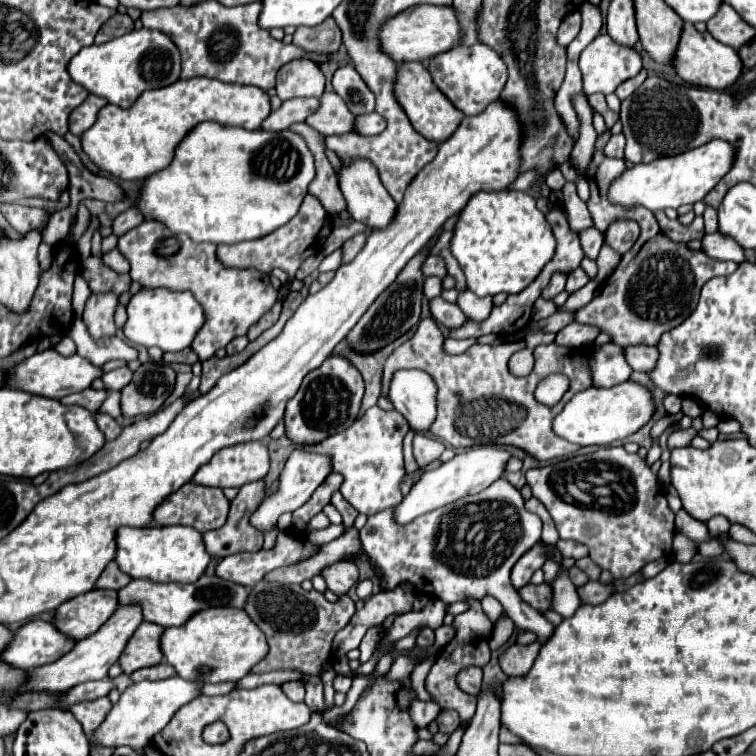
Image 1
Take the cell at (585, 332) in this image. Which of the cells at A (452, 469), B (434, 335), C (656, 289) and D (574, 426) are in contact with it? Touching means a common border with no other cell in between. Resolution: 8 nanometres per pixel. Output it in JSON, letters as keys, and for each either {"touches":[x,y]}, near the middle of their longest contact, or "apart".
{"A":"apart","B":{"touches":[568,347]},"C":{"touches":[588,324]},"D":"apart"}

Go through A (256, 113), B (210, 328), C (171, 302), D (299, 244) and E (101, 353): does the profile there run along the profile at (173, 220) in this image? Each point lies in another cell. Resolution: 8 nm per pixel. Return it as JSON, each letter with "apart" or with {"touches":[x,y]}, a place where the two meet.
{"A":{"touches":[192,129]},"B":{"touches":[179,232]},"C":"apart","D":{"touches":[268,233]},"E":"apart"}

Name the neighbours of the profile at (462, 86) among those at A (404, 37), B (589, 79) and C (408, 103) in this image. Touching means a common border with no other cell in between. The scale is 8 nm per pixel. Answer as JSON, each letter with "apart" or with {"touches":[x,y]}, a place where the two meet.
{"A":{"touches":[442,51]},"B":"apart","C":{"touches":[441,90]}}

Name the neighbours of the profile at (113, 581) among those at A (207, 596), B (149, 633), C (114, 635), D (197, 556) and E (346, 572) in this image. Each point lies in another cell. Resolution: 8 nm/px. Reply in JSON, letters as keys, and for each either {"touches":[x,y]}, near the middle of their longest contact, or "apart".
{"A":{"touches":[125,586]},"B":"apart","C":"apart","D":{"touches":[122,570]},"E":"apart"}

